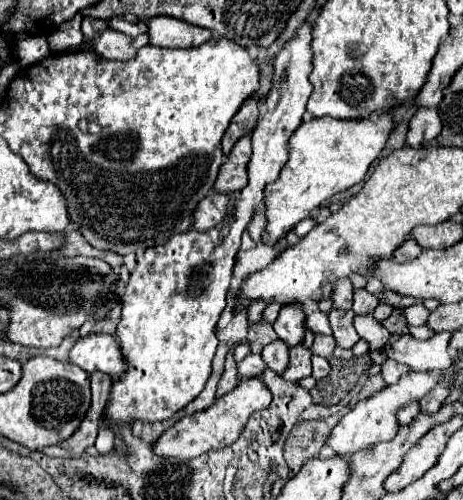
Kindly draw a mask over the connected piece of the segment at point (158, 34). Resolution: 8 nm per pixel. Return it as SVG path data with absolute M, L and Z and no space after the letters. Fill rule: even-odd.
M156 16L148 22L148 36L150 44L162 48L192 48L200 46L210 40L210 30L200 26L192 26L190 22L170 18L170 16Z

